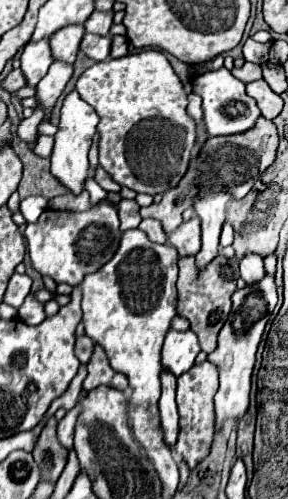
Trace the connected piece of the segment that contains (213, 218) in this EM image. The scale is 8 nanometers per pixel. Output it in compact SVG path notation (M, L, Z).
M227 193L203 195L193 205L203 227L203 245L201 251L195 255L195 265L199 271L203 271L203 267L207 267L207 263L211 263L219 255L219 235L221 225L225 221L225 207L229 199L231 195Z

